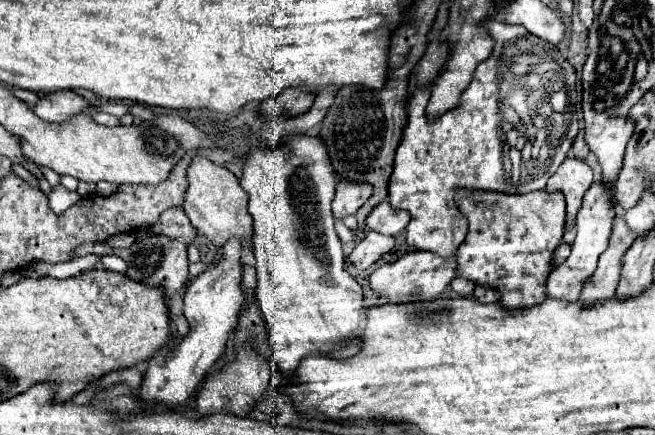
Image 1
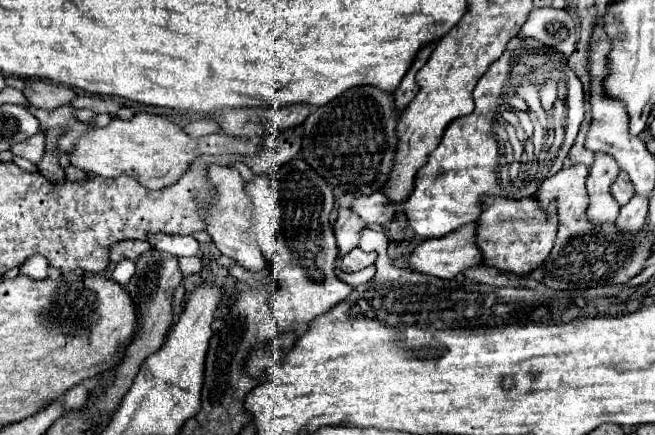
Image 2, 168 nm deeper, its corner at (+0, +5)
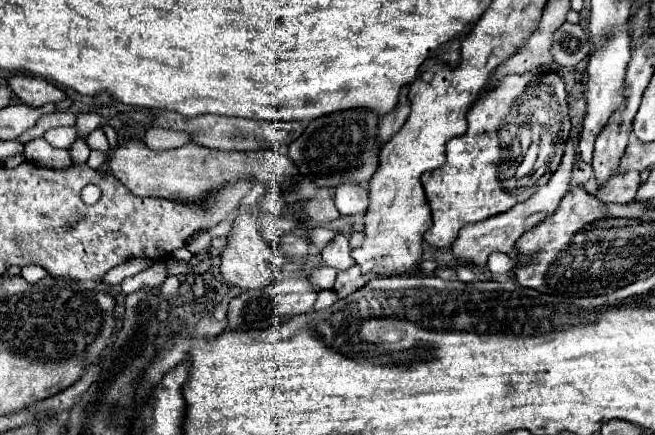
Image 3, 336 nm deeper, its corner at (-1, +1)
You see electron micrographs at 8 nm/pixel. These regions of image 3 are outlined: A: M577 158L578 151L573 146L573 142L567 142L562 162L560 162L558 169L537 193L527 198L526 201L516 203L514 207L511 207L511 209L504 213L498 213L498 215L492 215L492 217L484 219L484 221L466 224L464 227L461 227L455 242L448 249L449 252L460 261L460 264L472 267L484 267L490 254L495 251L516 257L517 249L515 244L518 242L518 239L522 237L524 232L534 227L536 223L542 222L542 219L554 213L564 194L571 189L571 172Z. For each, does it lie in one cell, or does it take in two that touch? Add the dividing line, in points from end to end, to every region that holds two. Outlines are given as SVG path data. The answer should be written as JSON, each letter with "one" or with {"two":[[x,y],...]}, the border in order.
{"A":"one"}

